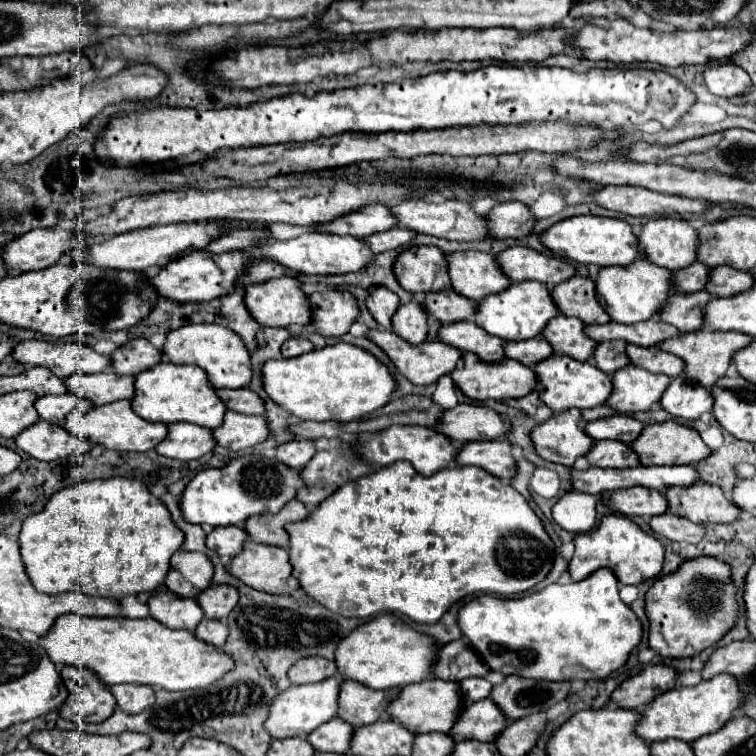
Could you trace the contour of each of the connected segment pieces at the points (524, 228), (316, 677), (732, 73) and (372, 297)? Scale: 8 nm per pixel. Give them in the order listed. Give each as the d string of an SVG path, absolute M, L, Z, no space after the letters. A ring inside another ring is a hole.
M502 202L496 204L488 214L484 214L488 222L488 236L496 240L504 238L524 238L534 228L534 218L528 212L528 206L522 202Z
M302 658L288 670L288 680L292 684L310 684L322 682L336 674L336 664L326 658Z
M730 62L706 70L704 72L704 84L708 86L708 90L714 96L728 98L728 100L740 98L746 92L750 92L750 88L752 88L750 76L740 66L734 66Z
M378 286L372 288L368 298L366 298L366 308L370 310L370 314L374 316L374 320L382 326L382 328L390 328L390 318L394 316L394 310L400 306L400 300L394 292Z

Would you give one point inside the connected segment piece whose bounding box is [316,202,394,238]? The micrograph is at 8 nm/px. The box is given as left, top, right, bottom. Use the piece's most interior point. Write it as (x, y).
(373, 218)

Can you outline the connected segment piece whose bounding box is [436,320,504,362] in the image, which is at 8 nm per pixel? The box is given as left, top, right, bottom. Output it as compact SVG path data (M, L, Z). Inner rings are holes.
M472 320L442 326L436 334L436 340L454 346L460 352L474 352L484 362L498 362L504 358L504 342L492 334L486 334L486 330L478 330Z

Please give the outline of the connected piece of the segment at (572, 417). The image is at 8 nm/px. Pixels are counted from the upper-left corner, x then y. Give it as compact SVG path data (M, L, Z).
M566 410L554 414L544 424L534 426L530 438L536 454L548 462L570 468L574 460L584 456L592 446L592 438L584 434L580 424L580 410Z

